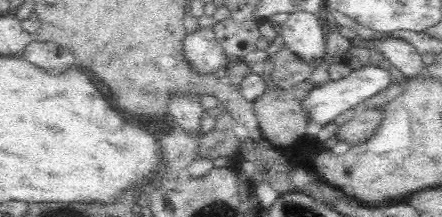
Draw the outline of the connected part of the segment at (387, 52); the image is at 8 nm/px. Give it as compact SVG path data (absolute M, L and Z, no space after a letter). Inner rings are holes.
M373 39L372 47L379 50L383 58L388 59L389 64L399 69L405 78L417 76L425 67L421 54L404 39Z

